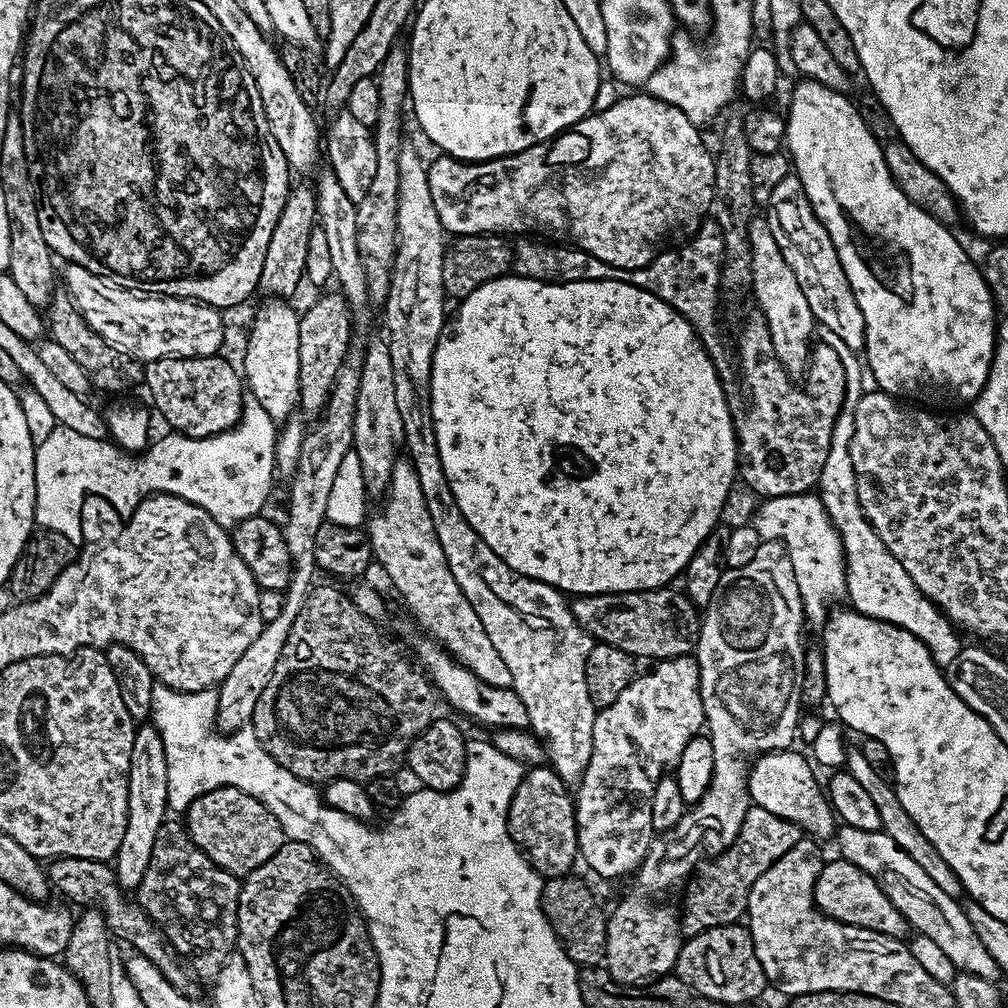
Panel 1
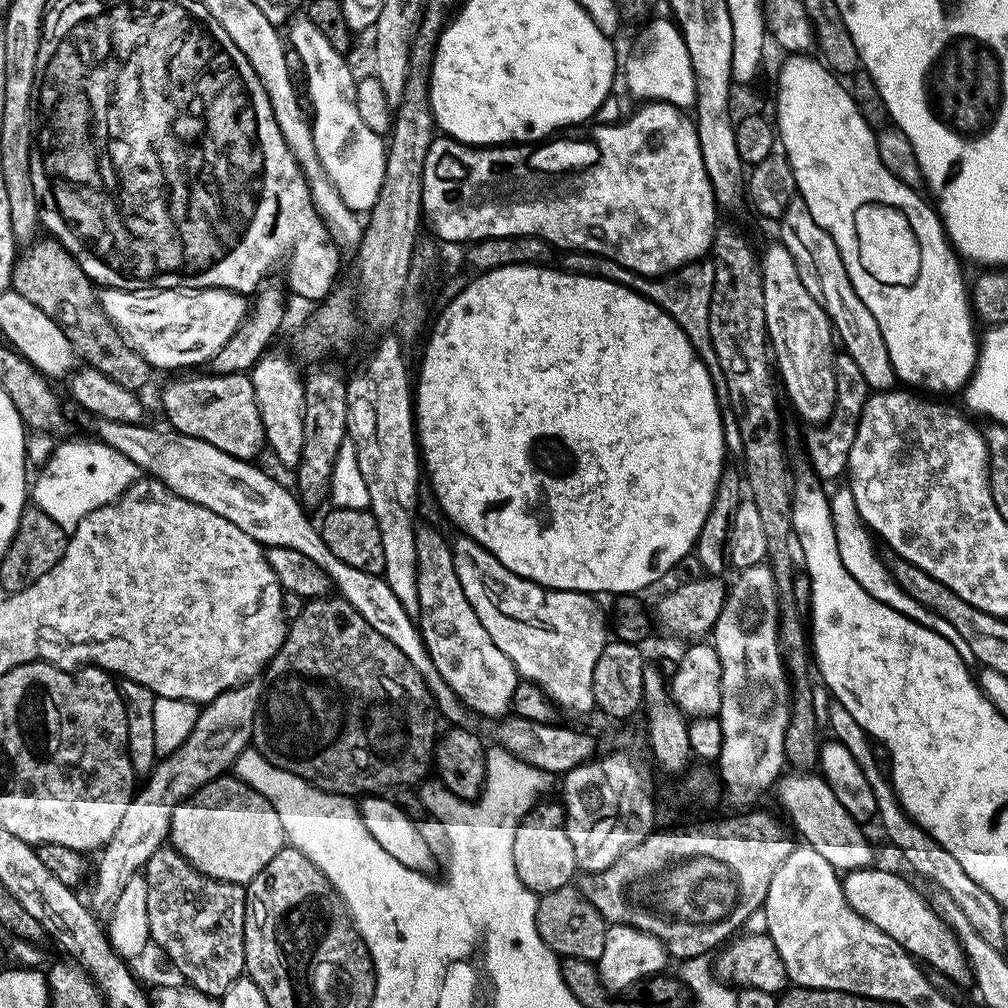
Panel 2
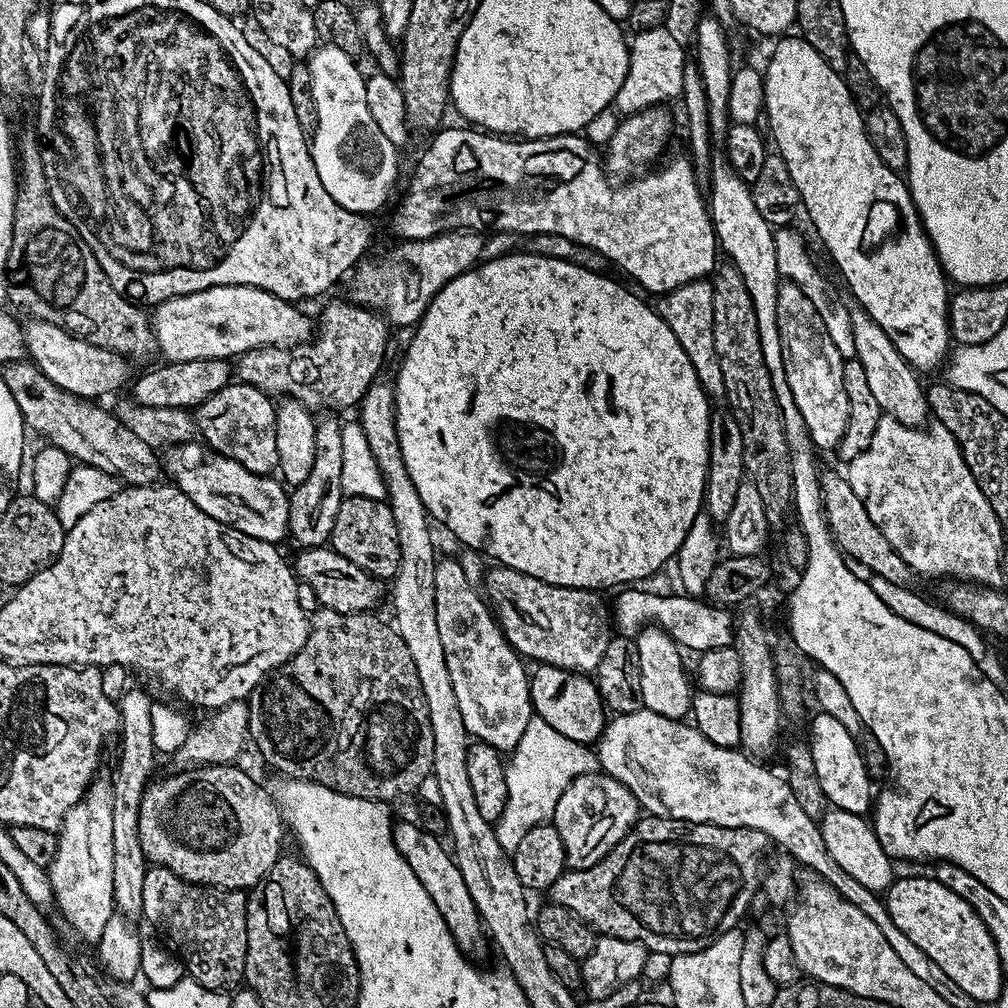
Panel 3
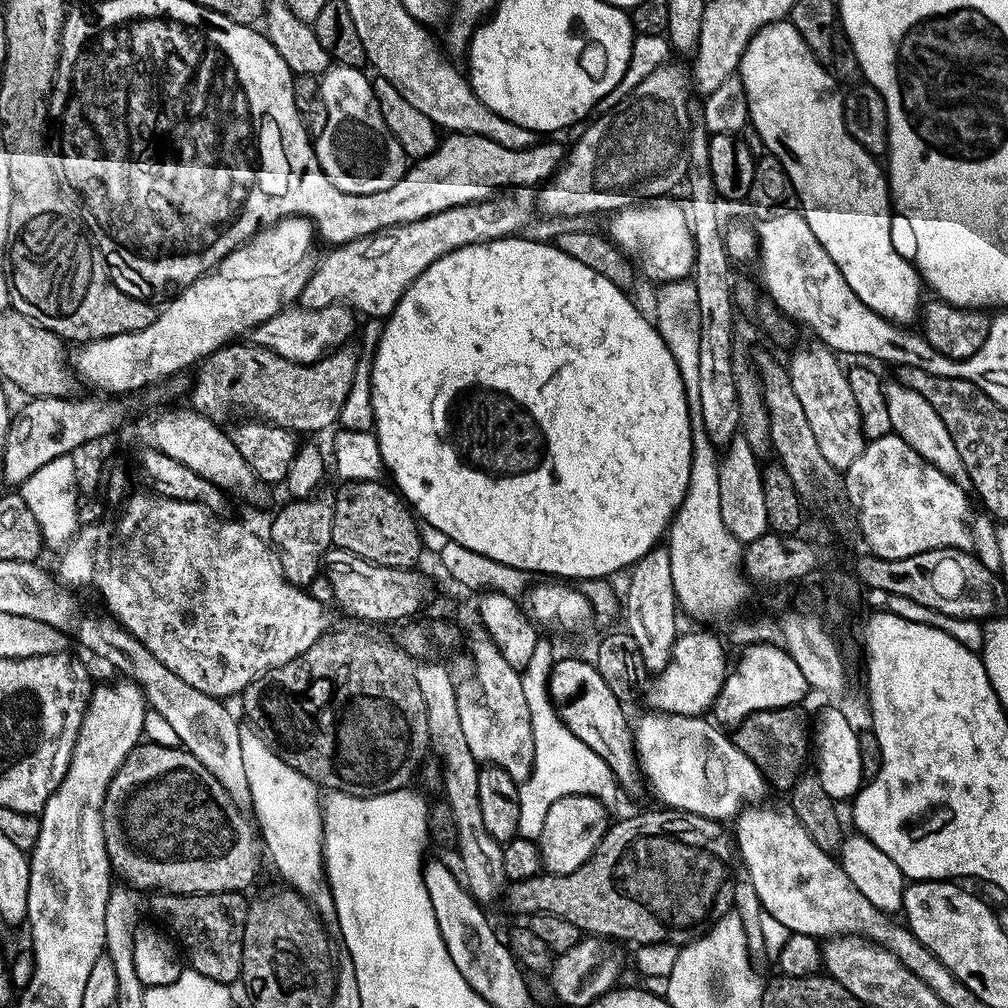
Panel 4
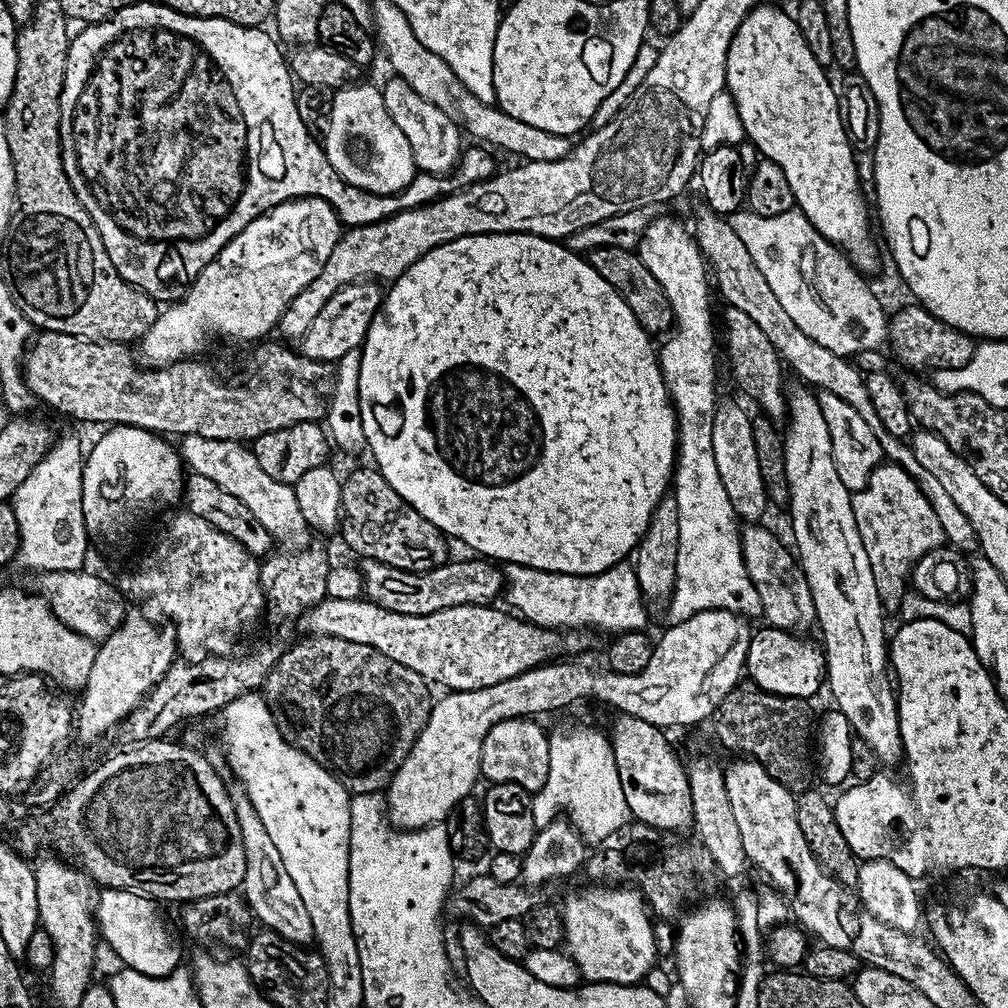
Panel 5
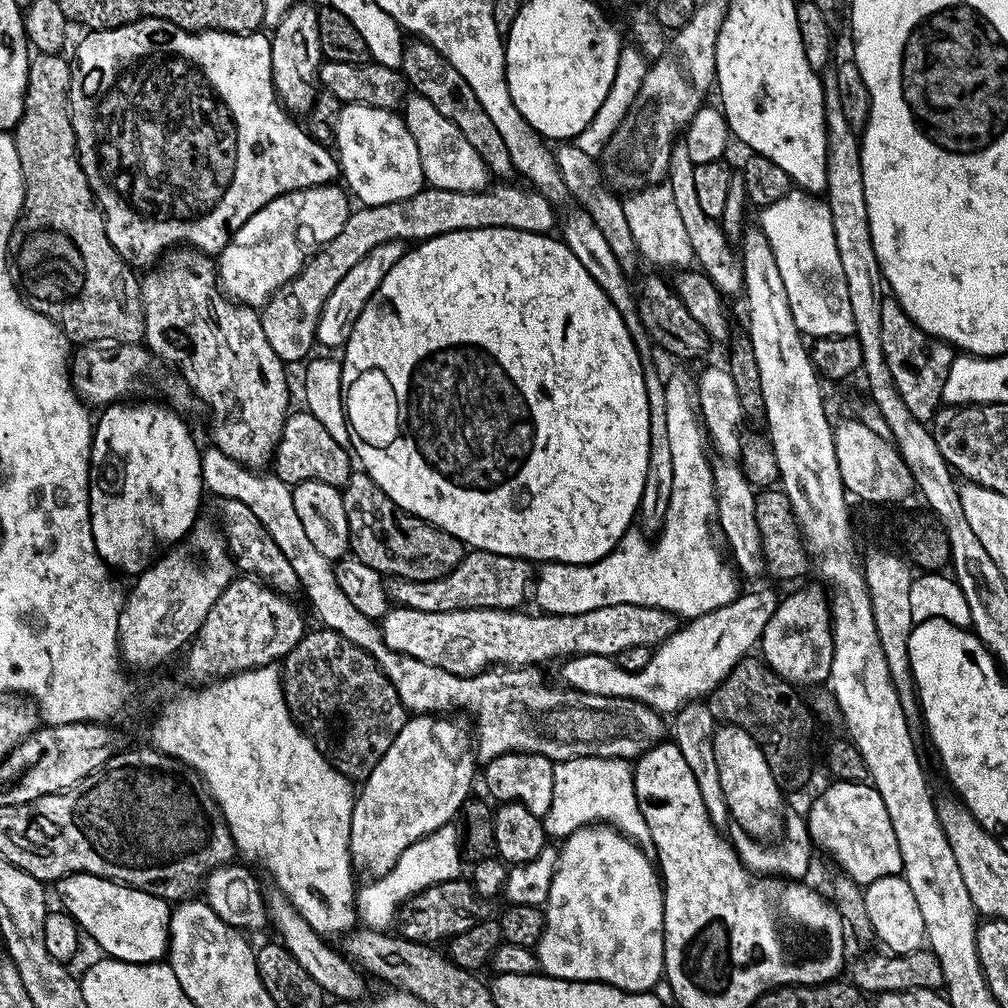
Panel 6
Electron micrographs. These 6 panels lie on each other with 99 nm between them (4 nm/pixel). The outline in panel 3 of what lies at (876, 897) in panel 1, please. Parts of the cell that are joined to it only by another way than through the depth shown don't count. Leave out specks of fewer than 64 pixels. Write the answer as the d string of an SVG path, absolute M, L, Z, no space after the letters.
M931 875L904 876L901 880L900 877L893 879L890 887L887 888L886 905L894 925L898 926L902 934L906 934L918 949L928 954L955 985L960 986L977 1002L998 1000L1001 990L1006 985L1006 973L1002 970L1002 962L998 958L998 946L994 946L994 938L990 930L986 930L982 918L978 918L978 914L972 909L970 902L966 902L966 898L954 894L954 890L950 890Z

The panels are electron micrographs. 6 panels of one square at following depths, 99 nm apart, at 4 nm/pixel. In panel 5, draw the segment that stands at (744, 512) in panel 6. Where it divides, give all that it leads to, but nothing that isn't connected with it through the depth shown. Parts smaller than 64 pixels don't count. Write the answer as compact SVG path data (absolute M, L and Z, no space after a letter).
M760 522L749 523L741 531L740 545L742 558L746 562L746 574L750 574L750 582L754 582L758 590L763 619L768 619L765 621L771 627L780 628L783 632L807 633L807 628L816 624L816 611L804 571L789 545L787 548L770 529L762 525Z

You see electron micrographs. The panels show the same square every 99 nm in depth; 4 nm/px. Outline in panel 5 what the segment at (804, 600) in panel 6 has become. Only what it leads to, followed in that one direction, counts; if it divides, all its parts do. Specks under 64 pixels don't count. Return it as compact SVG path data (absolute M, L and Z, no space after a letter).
M764 626L764 629L753 631L752 641L748 647L746 676L757 688L773 692L779 696L793 696L807 701L808 696L815 694L826 680L824 653L803 635L795 632L783 632L780 628Z

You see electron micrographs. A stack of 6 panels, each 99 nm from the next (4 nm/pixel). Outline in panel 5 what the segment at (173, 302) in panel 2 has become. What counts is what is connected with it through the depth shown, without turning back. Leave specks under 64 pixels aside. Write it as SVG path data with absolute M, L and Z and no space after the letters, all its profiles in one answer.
M357 282L338 289L326 302L326 306L318 310L314 322L310 322L310 330L306 330L302 341L303 355L310 360L337 362L350 350L360 348L374 314L380 309L381 299L382 288L376 282Z

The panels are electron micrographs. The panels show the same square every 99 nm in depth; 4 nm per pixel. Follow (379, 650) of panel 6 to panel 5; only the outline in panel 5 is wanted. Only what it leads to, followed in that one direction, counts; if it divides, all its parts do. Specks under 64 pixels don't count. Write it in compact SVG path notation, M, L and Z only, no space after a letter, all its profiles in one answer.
M186 436L179 441L178 451L191 471L212 479L219 488L226 490L226 494L234 494L234 498L238 498L242 506L246 506L246 510L266 526L277 545L300 546L305 543L304 535L309 535L310 529L302 518L302 510L298 510L295 487L286 482L274 482L274 478L258 466L258 458L254 458L251 447L238 440Z

